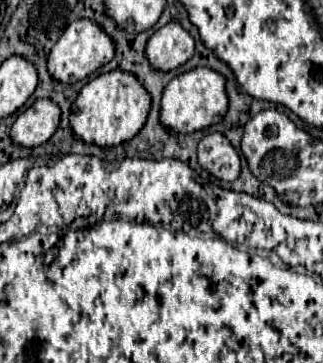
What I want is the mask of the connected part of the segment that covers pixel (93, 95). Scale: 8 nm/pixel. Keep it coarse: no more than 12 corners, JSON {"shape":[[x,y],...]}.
{"shape":[[121,71],[91,79],[69,113],[75,139],[117,147],[145,125],[149,93]]}

